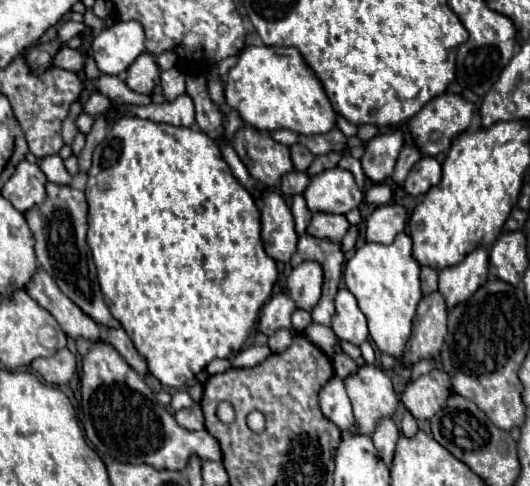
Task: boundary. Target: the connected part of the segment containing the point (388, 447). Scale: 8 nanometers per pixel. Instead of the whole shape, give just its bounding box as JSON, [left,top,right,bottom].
[372,418,400,468]

